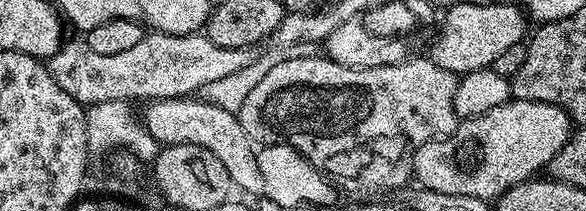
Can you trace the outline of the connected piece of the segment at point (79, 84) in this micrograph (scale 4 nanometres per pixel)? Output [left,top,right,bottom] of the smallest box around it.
[46,31,258,105]

